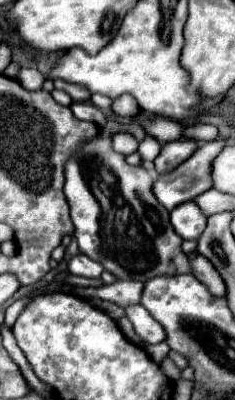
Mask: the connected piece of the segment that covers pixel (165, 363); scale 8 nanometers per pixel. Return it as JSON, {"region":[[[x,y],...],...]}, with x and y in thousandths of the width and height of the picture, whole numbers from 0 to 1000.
{"region":[[[706,893],[681,910],[685,920],[694,920],[694,930],[736,950],[736,955],[753,955],[762,945],[770,945],[770,920],[753,920],[745,915],[745,905],[728,900],[728,895]]]}

